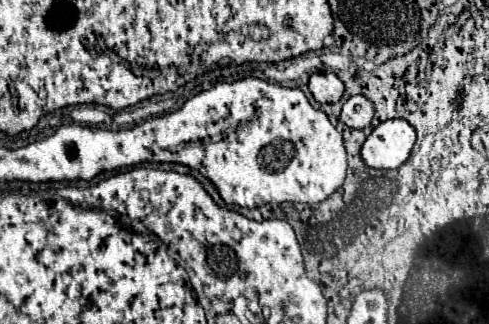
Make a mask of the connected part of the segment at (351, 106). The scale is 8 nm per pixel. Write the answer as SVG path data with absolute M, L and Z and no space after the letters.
M354 95L342 105L340 119L350 129L366 129L374 117L374 105L364 95Z

